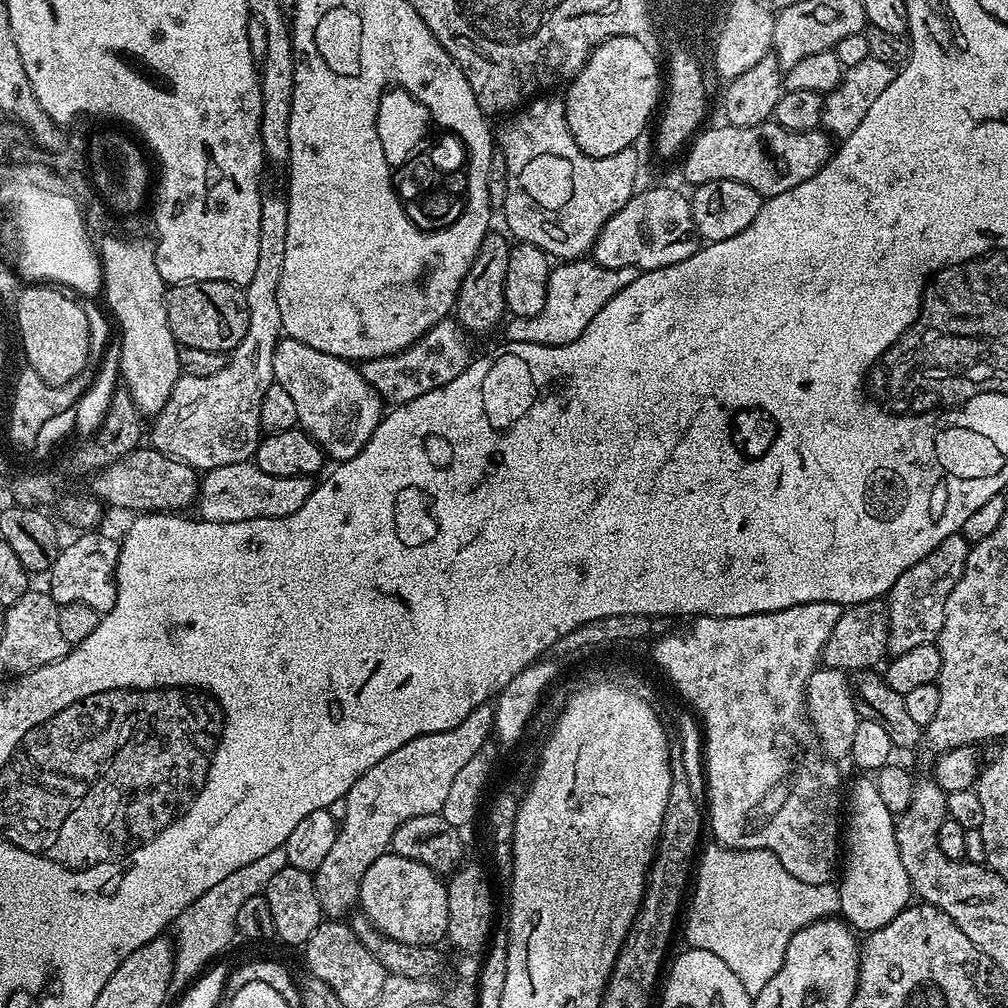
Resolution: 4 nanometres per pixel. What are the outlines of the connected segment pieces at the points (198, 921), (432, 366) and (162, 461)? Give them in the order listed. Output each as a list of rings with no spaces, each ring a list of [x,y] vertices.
[[[282,847],[278,850],[270,850],[250,862],[234,870],[227,878],[222,878],[206,894],[202,894],[193,902],[184,913],[174,921],[176,936],[174,935],[174,947],[176,949],[176,961],[172,971],[171,987],[177,990],[192,984],[194,980],[210,964],[219,957],[219,952],[231,942],[232,936],[237,935],[236,923],[238,922],[238,910],[250,898],[261,895],[265,886],[278,874],[278,870],[288,867],[286,850]]]
[[[455,319],[440,320],[418,342],[393,356],[383,356],[363,361],[362,371],[369,386],[380,395],[385,405],[405,404],[414,398],[422,398],[430,390],[454,382],[458,374],[465,372],[474,359],[469,333]]]
[[[141,446],[130,454],[118,458],[118,462],[97,473],[93,480],[93,495],[103,500],[109,509],[125,508],[126,511],[132,512],[131,514],[149,512],[176,514],[195,503],[195,498],[199,495],[201,477],[197,469],[186,462],[170,458],[151,446]]]

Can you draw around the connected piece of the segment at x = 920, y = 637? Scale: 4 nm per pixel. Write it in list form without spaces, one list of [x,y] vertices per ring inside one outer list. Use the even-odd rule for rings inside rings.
[[[960,532],[950,534],[950,538],[942,538],[942,542],[926,558],[914,562],[910,570],[906,570],[894,582],[894,586],[886,594],[888,609],[888,651],[892,656],[906,654],[906,650],[914,650],[914,646],[936,644],[940,639],[942,622],[946,618],[946,598],[950,598],[950,590],[962,578],[968,549],[970,545]]]

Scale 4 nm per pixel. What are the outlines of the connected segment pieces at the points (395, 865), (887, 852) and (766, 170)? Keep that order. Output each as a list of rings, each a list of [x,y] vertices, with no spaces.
[[[395,854],[380,856],[362,878],[358,904],[379,932],[398,942],[436,946],[447,937],[448,886],[422,862]]]
[[[860,779],[864,780],[854,781],[852,789],[849,792],[847,789],[846,792],[846,831],[842,836],[842,868],[844,864],[844,873],[840,876],[838,912],[857,933],[871,934],[889,924],[903,908],[907,908],[914,893],[910,878],[906,874],[906,866],[902,866],[892,812],[886,810],[886,805],[882,803],[875,779]]]
[[[727,122],[721,123],[721,125],[721,128],[705,127],[687,145],[686,151],[683,153],[684,176],[692,183],[692,186],[699,186],[715,180],[733,180],[750,186],[761,198],[786,194],[786,190],[794,190],[794,186],[814,178],[814,174],[818,174],[818,170],[824,168],[824,163],[831,160],[834,151],[833,141],[823,130],[790,132],[775,122],[746,126],[745,128]]]

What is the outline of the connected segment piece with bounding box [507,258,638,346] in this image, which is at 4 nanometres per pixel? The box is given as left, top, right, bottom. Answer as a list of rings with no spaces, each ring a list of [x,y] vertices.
[[[591,258],[557,263],[548,276],[546,306],[542,306],[538,314],[525,320],[509,319],[507,339],[511,342],[546,346],[574,342],[574,338],[582,335],[586,326],[594,322],[594,314],[598,314],[598,310],[602,310],[602,306],[606,306],[606,302],[610,302],[610,298],[614,298],[618,290],[626,290],[626,286],[630,286],[637,275],[637,269],[630,266],[607,268]]]

